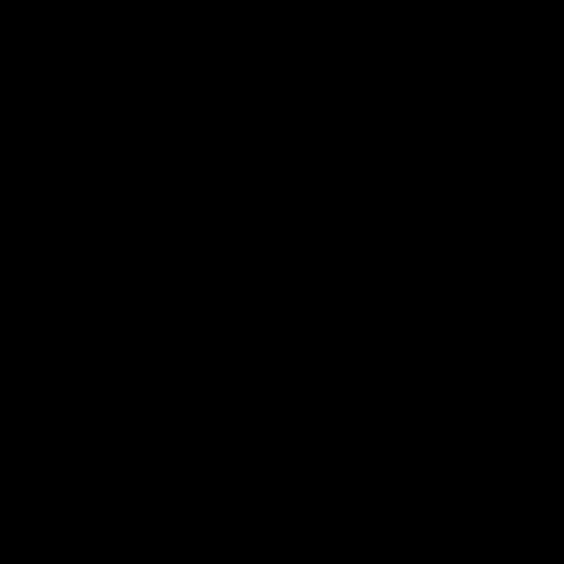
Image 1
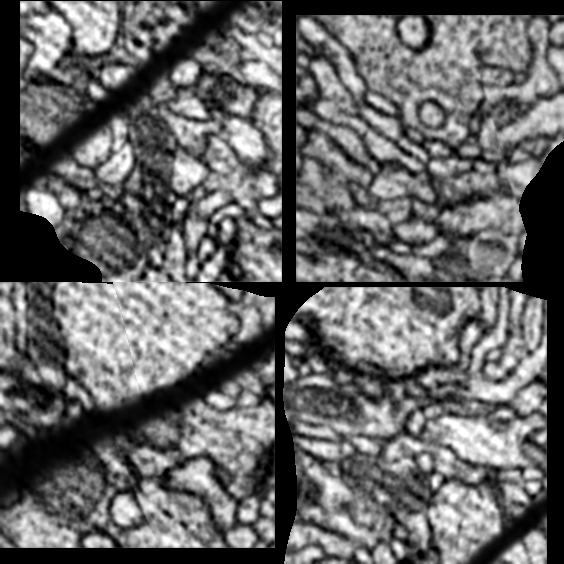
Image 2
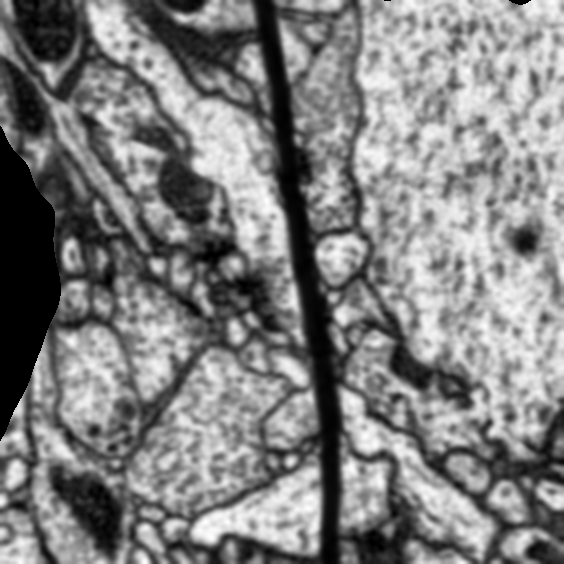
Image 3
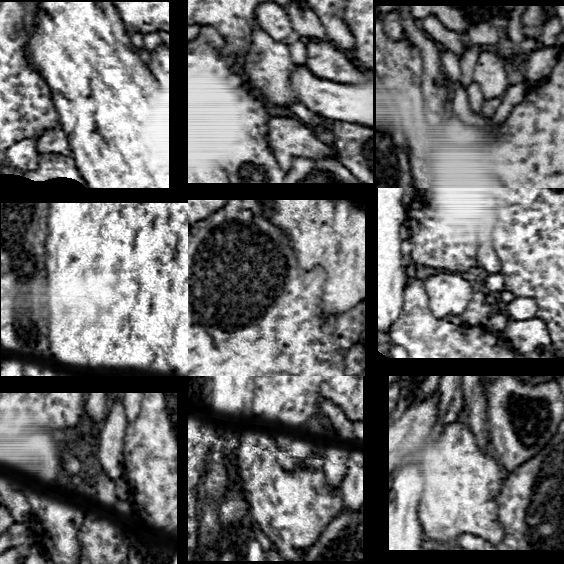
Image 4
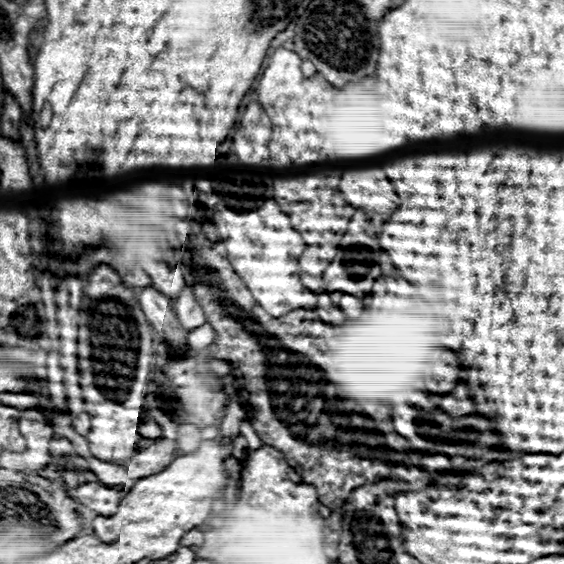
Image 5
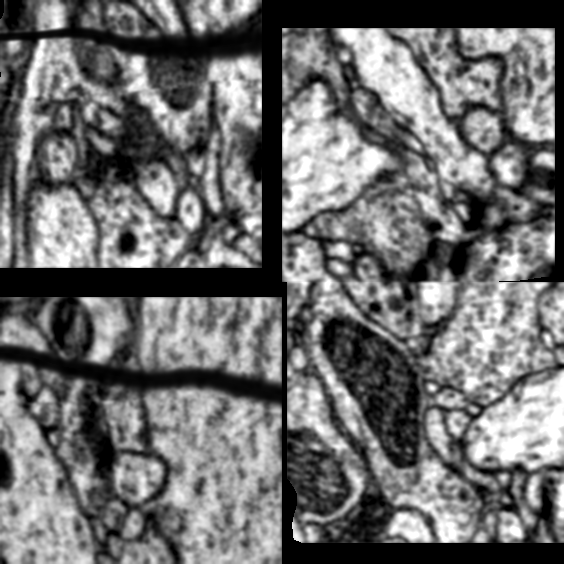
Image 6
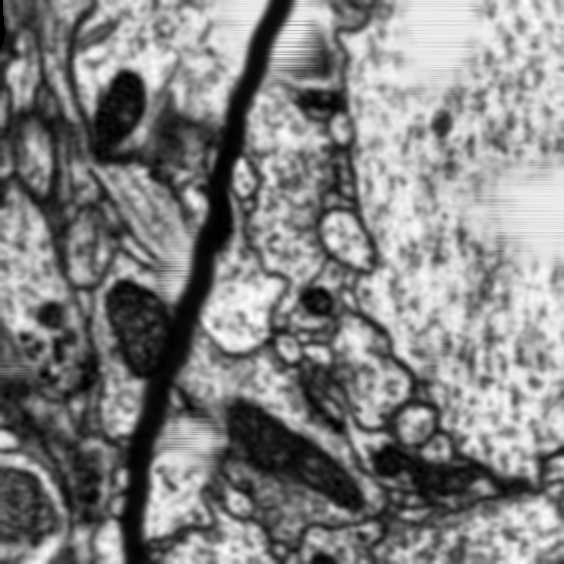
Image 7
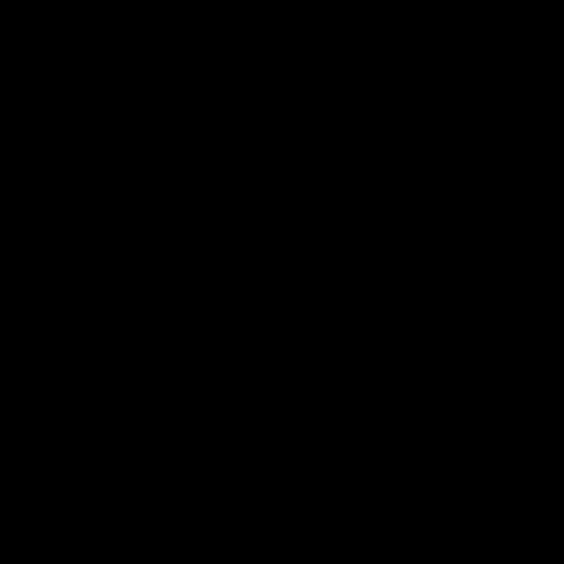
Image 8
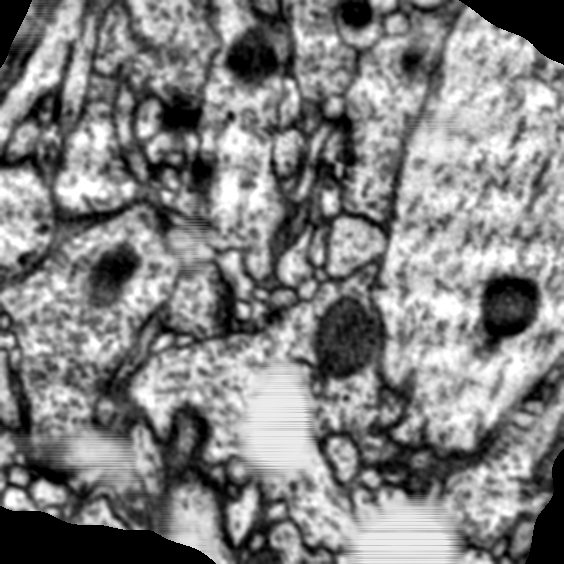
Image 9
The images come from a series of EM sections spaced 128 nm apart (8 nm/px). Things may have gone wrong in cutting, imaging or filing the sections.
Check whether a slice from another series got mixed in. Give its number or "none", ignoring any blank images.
2

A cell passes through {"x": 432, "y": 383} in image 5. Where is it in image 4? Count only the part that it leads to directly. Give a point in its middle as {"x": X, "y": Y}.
{"x": 271, "y": 19}

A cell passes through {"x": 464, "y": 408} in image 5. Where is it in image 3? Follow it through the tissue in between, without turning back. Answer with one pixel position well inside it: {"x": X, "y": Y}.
{"x": 514, "y": 507}

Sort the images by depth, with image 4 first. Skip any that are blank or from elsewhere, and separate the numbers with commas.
4, 9, 3, 6, 7, 5

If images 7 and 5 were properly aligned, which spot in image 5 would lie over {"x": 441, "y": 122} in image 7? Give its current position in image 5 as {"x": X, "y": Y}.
{"x": 457, "y": 120}

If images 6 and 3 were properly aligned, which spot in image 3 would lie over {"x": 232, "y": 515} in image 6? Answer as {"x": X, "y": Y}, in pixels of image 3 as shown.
{"x": 444, "y": 292}

